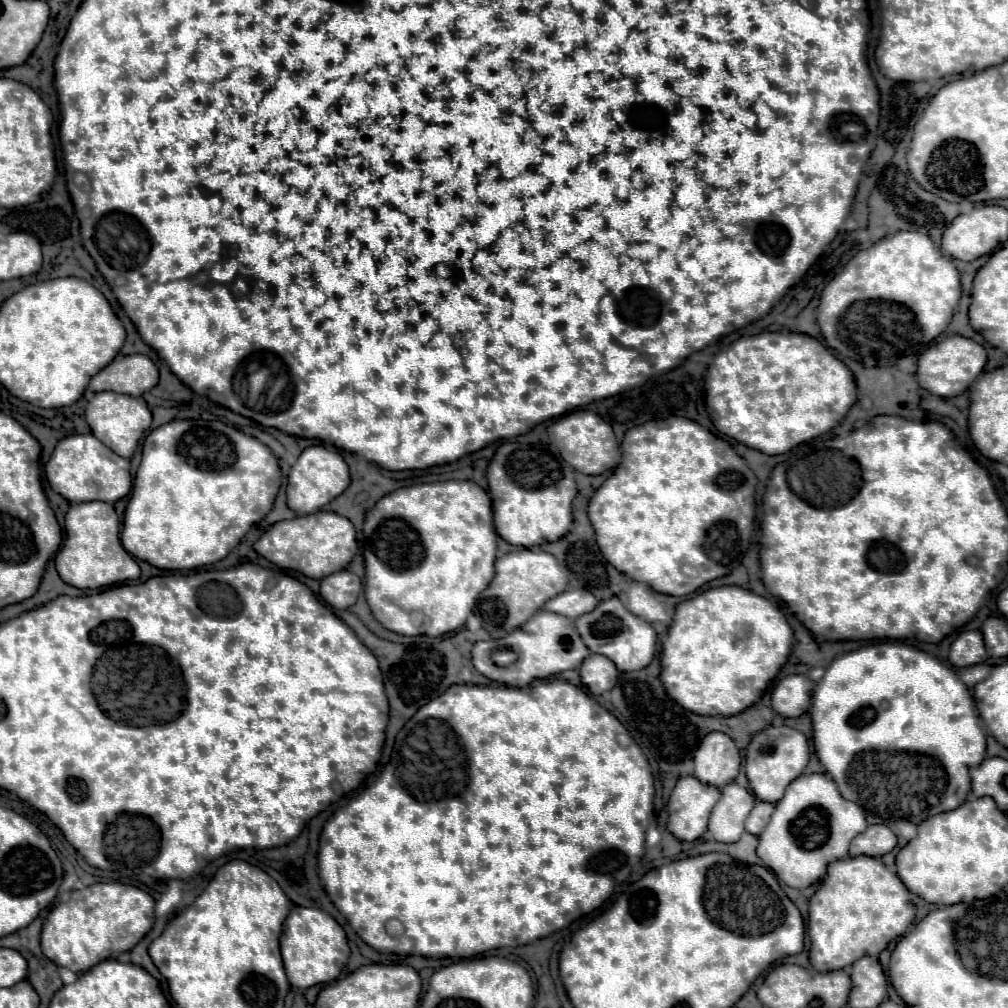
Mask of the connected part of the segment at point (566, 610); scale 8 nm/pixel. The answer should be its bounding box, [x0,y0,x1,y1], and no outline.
[544,589,598,619]

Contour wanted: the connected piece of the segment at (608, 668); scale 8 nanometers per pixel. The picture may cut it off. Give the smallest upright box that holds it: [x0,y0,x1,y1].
[580,655,618,695]

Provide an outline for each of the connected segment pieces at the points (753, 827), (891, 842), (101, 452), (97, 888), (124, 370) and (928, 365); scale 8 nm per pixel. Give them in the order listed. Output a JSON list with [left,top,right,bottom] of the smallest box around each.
[[746,801,774,835],[850,825,896,857],[44,435,132,503],[42,883,154,973],[88,355,158,397],[916,335,986,399]]

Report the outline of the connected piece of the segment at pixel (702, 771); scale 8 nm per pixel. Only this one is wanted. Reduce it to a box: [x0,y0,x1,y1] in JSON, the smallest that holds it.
[694,733,740,789]

